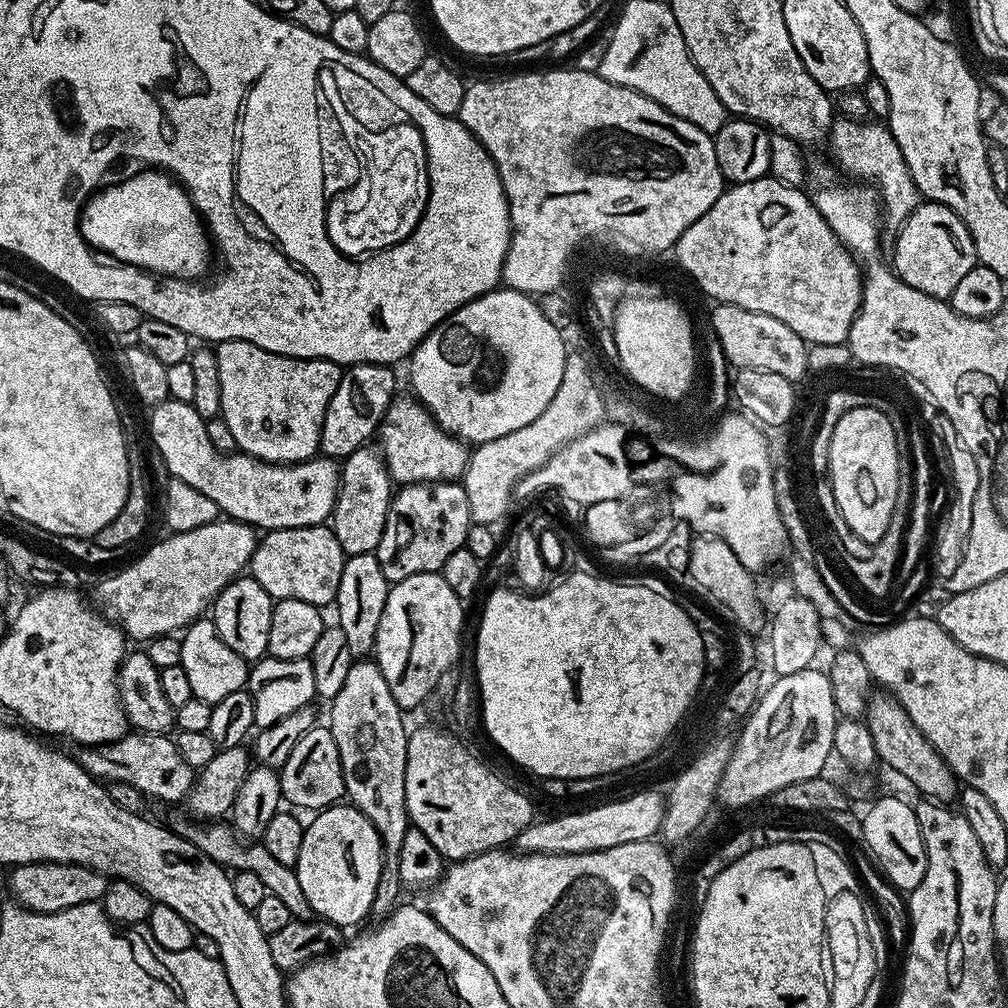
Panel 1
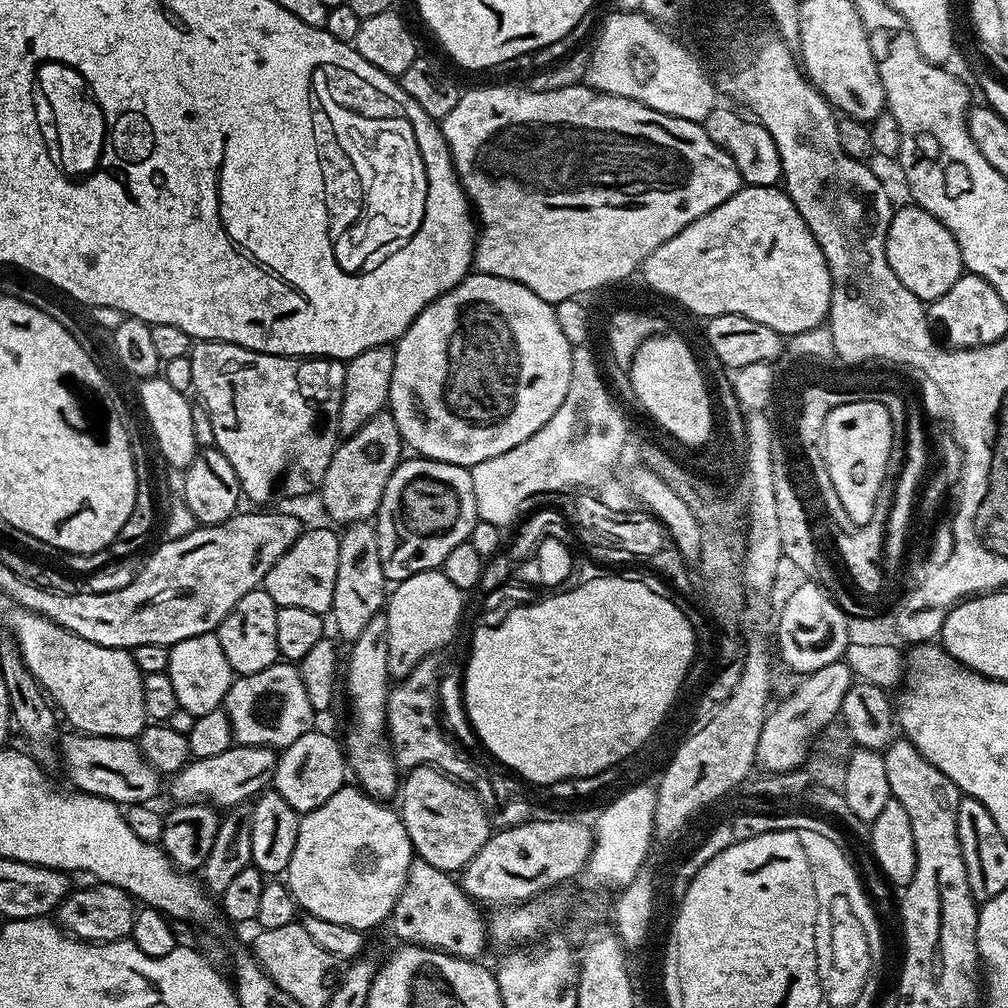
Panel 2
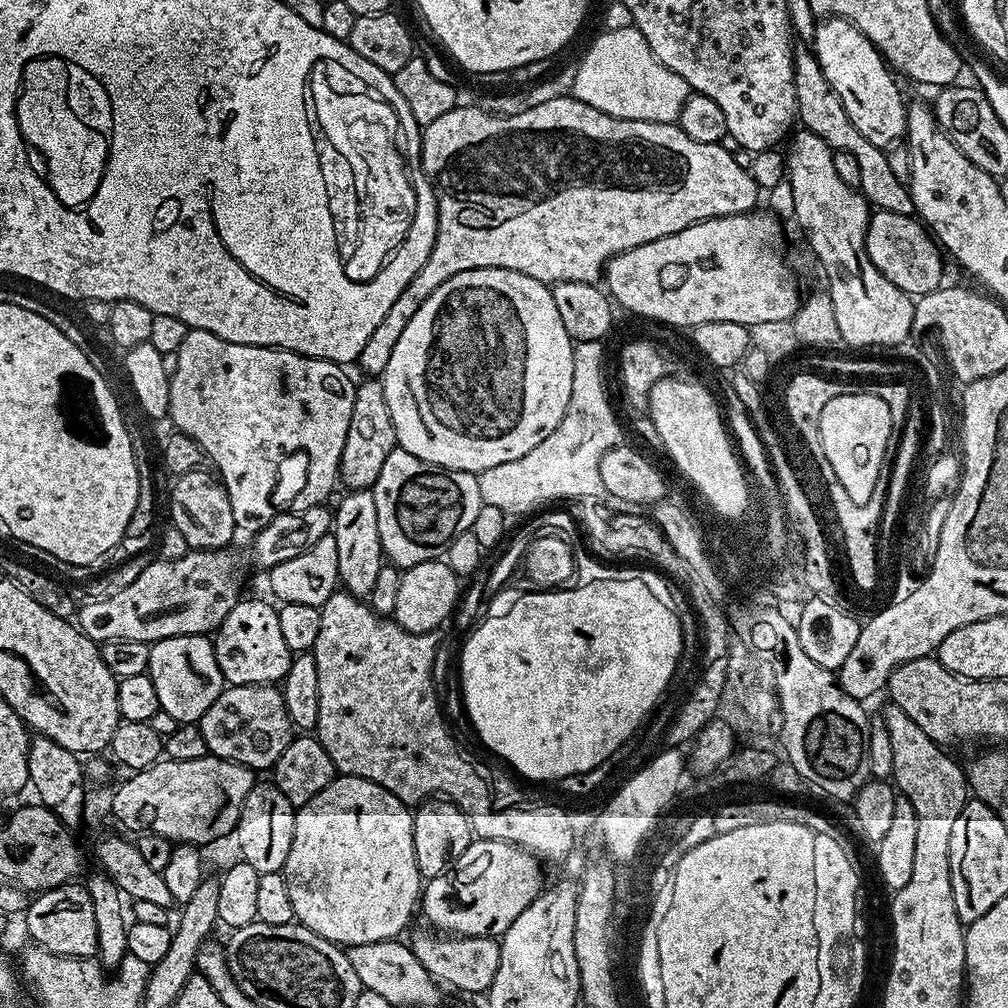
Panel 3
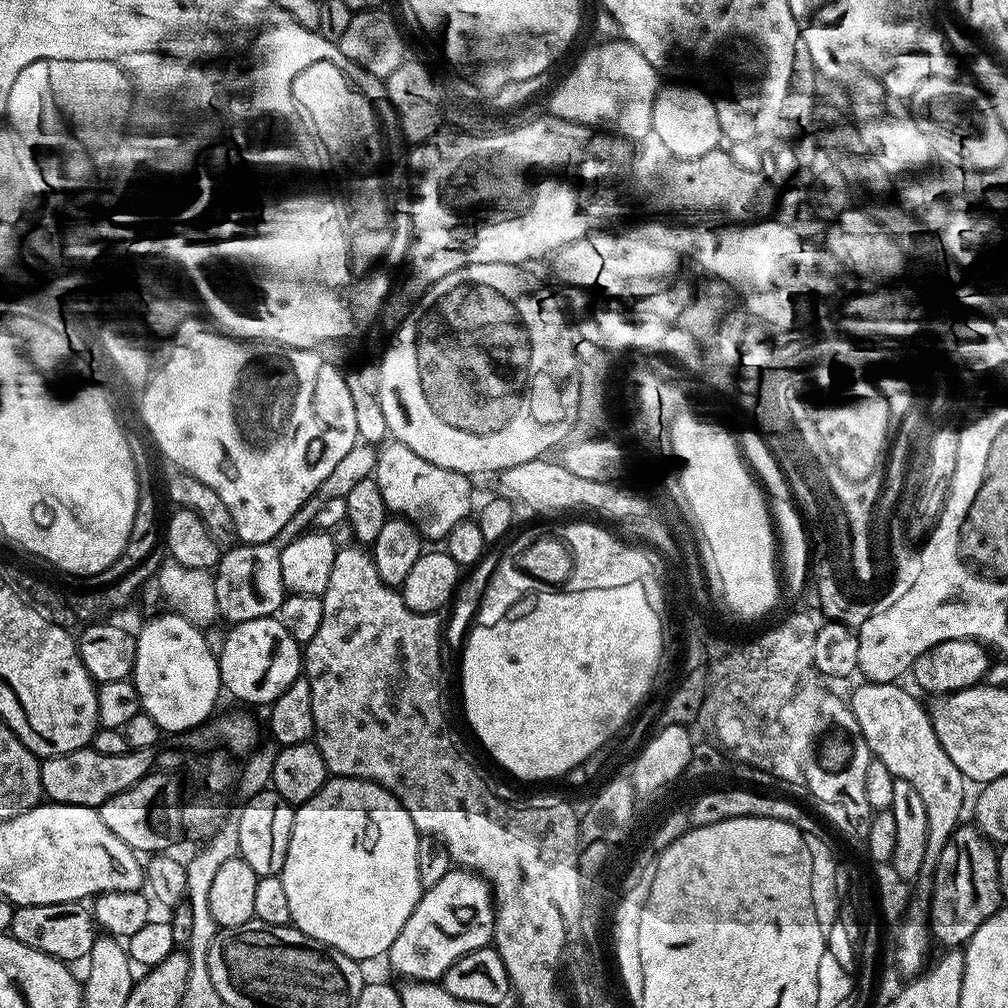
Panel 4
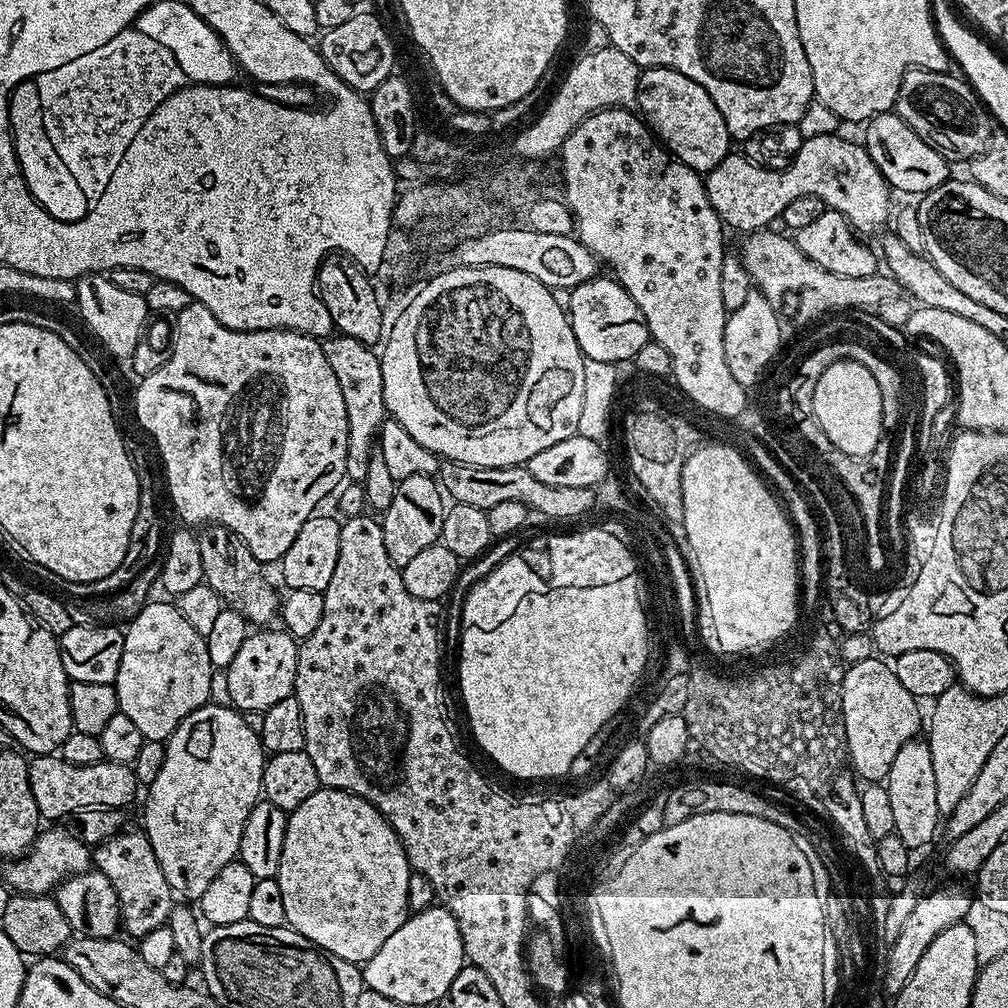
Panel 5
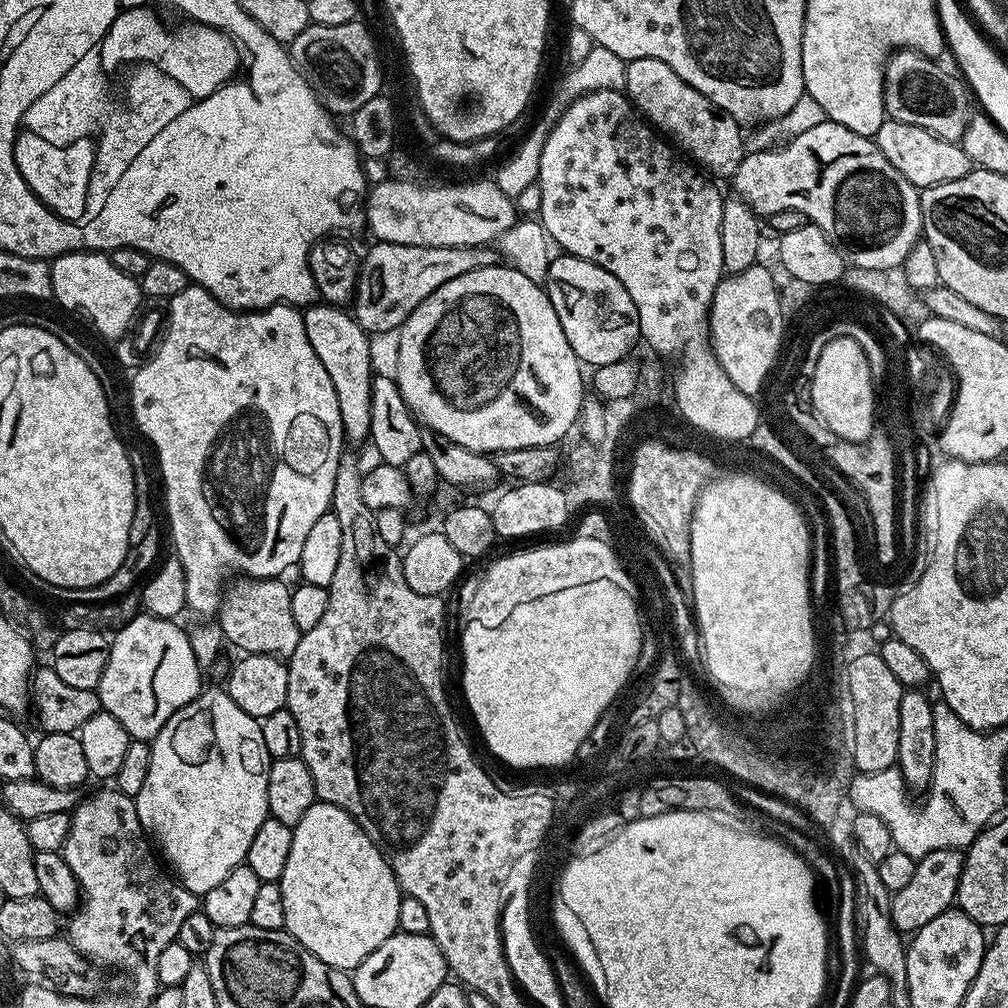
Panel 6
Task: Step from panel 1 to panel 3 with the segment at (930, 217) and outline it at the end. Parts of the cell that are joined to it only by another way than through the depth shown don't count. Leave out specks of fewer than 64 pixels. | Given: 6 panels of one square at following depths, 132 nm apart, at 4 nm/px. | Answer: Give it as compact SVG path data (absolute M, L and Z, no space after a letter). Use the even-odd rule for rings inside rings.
M873 211L864 239L864 253L887 280L894 282L898 290L913 298L925 296L941 287L945 257L937 241L915 215L903 216L893 212Z

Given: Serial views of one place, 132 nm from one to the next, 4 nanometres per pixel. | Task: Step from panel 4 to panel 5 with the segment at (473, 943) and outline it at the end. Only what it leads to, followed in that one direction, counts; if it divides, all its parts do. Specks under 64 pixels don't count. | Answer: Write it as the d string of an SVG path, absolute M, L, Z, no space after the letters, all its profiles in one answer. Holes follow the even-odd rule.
M433 906L412 912L402 926L378 946L378 954L363 965L362 979L367 991L383 994L401 1006L432 1004L447 997L450 982L458 978L458 970L465 963L458 922L443 906Z

